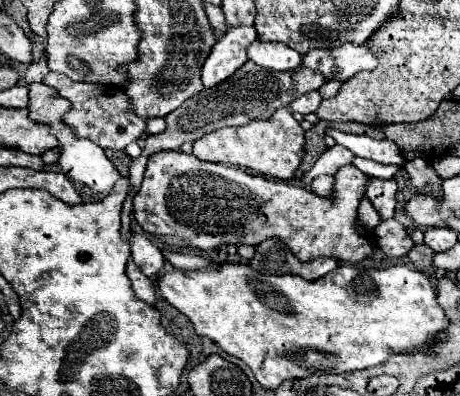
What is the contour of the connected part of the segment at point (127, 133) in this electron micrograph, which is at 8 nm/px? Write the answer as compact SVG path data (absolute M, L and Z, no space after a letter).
M48 72L44 78L44 84L52 86L62 98L70 102L70 110L62 116L62 122L78 136L78 138L88 138L102 146L104 150L124 150L130 142L136 142L144 128L146 120L136 118L128 108L130 102L122 94L118 86L102 86L102 84L80 84L72 82L66 74L60 72Z

